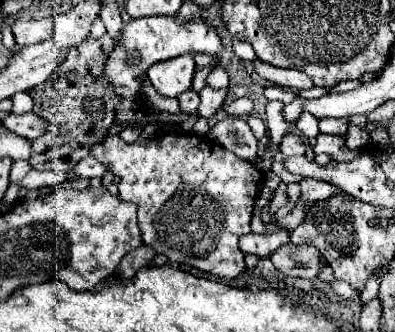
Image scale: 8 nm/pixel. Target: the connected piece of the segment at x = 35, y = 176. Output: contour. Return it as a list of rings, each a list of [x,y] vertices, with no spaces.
[[[31,169],[21,181],[17,181],[17,185],[25,189],[41,189],[51,185],[61,185],[63,181],[67,181],[67,173],[43,173],[43,171]]]

